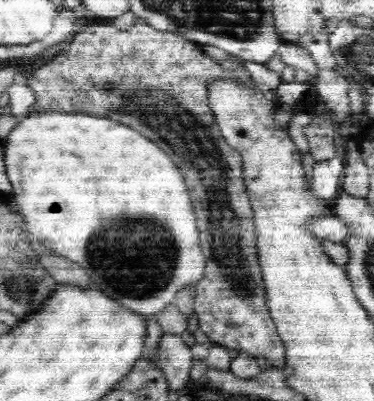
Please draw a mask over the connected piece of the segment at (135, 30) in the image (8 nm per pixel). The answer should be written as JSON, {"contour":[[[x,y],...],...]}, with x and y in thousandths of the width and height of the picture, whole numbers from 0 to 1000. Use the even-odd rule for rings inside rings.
{"contour":[[[281,50],[273,57],[246,57],[235,62],[219,82],[206,82],[190,102],[187,122],[160,130],[160,137],[134,137],[120,160],[91,175],[75,192],[70,212],[86,222],[96,239],[96,252],[83,262],[88,277],[230,277],[246,287],[283,287],[294,297],[316,297],[321,307],[337,307],[342,317],[358,317],[358,327],[390,337],[396,347],[412,347],[412,357],[422,357],[422,367],[433,367],[455,397],[465,397],[465,406],[476,406],[476,421],[487,429],[495,446],[497,471],[505,476],[511,504],[516,506],[519,531],[527,541],[529,584],[535,586],[537,623],[551,643],[551,671],[540,696],[524,706],[524,738],[519,741],[519,781],[529,793],[529,805],[540,830],[548,830],[570,858],[604,865],[634,885],[642,880],[663,880],[666,885],[706,890],[714,910],[743,913],[754,918],[762,913],[762,855],[743,835],[738,808],[722,791],[719,763],[709,743],[709,706],[701,696],[701,678],[695,663],[695,646],[687,633],[687,579],[676,554],[676,521],[671,506],[663,506],[663,481],[652,446],[647,446],[647,389],[631,372],[615,367],[602,347],[594,347],[588,319],[583,317],[580,299],[570,289],[570,279],[559,264],[559,217],[561,207],[572,202],[620,202],[620,207],[639,207],[642,217],[660,217],[663,224],[676,224],[679,204],[668,192],[668,182],[650,167],[631,175],[596,175],[583,165],[578,150],[561,145],[548,127],[535,122],[535,110],[508,107],[508,100],[492,97],[484,87],[465,80],[420,77],[412,67],[396,67],[380,50],[369,50],[361,62],[353,62],[345,75],[316,75],[297,50]]]}

